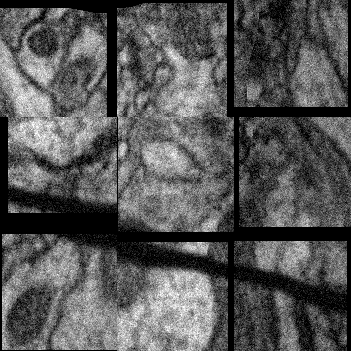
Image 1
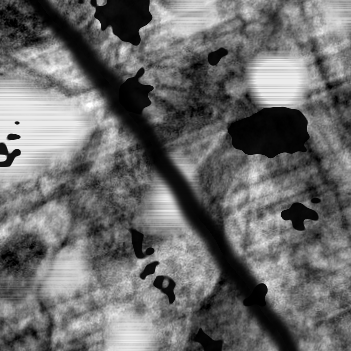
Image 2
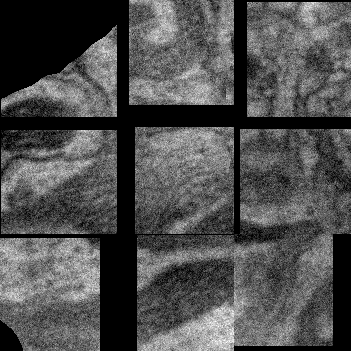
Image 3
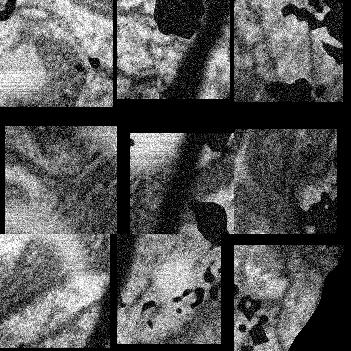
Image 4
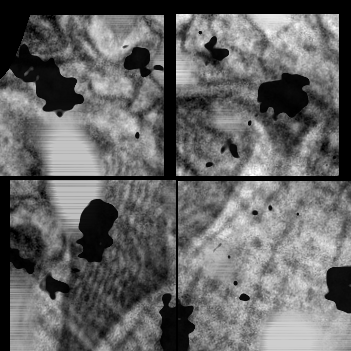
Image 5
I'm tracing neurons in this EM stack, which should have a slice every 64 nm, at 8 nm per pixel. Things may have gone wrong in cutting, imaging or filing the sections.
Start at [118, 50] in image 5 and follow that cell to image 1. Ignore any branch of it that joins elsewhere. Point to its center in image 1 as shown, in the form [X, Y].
[41, 51]

